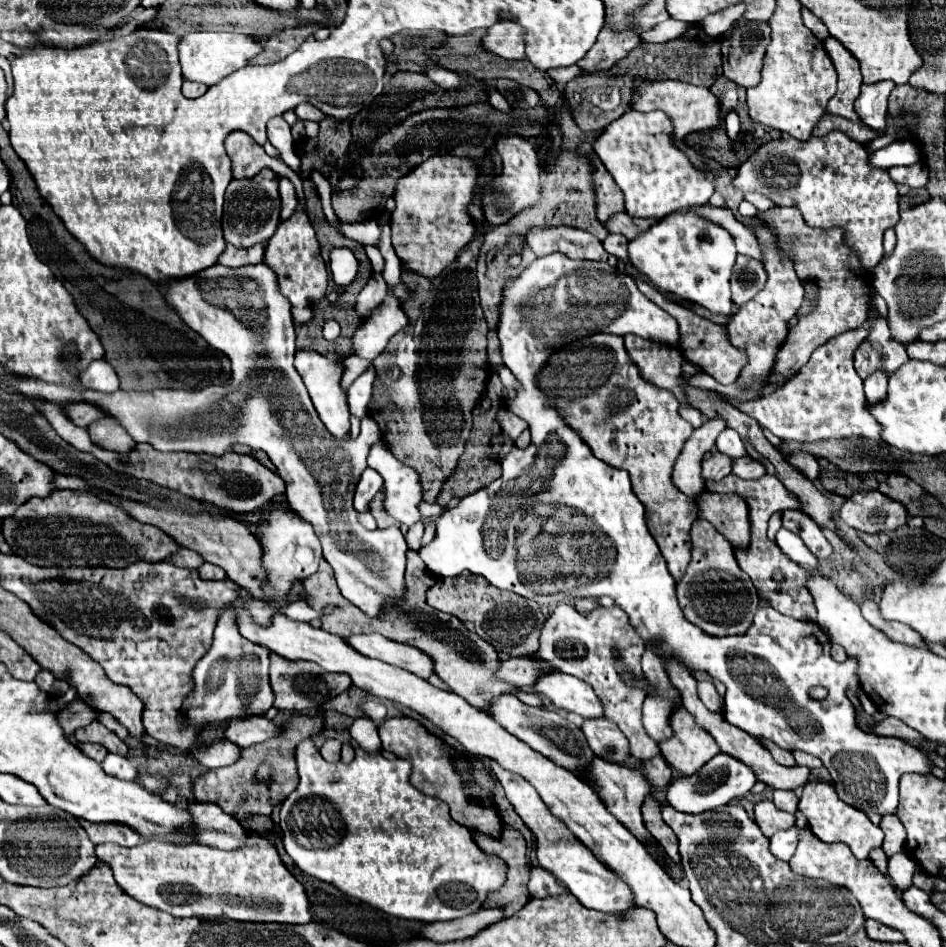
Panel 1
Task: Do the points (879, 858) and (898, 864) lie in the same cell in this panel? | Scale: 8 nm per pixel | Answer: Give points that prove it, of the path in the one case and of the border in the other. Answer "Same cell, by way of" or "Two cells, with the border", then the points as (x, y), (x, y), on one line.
Two cells, with the border (888, 858), (887, 869), (889, 869), (889, 875), (891, 875), (891, 879), (895, 881), (897, 889), (902, 894)

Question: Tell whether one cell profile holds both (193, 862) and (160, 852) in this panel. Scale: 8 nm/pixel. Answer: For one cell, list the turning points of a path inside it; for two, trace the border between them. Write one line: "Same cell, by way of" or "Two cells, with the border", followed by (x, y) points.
Same cell, by way of (191, 860)

